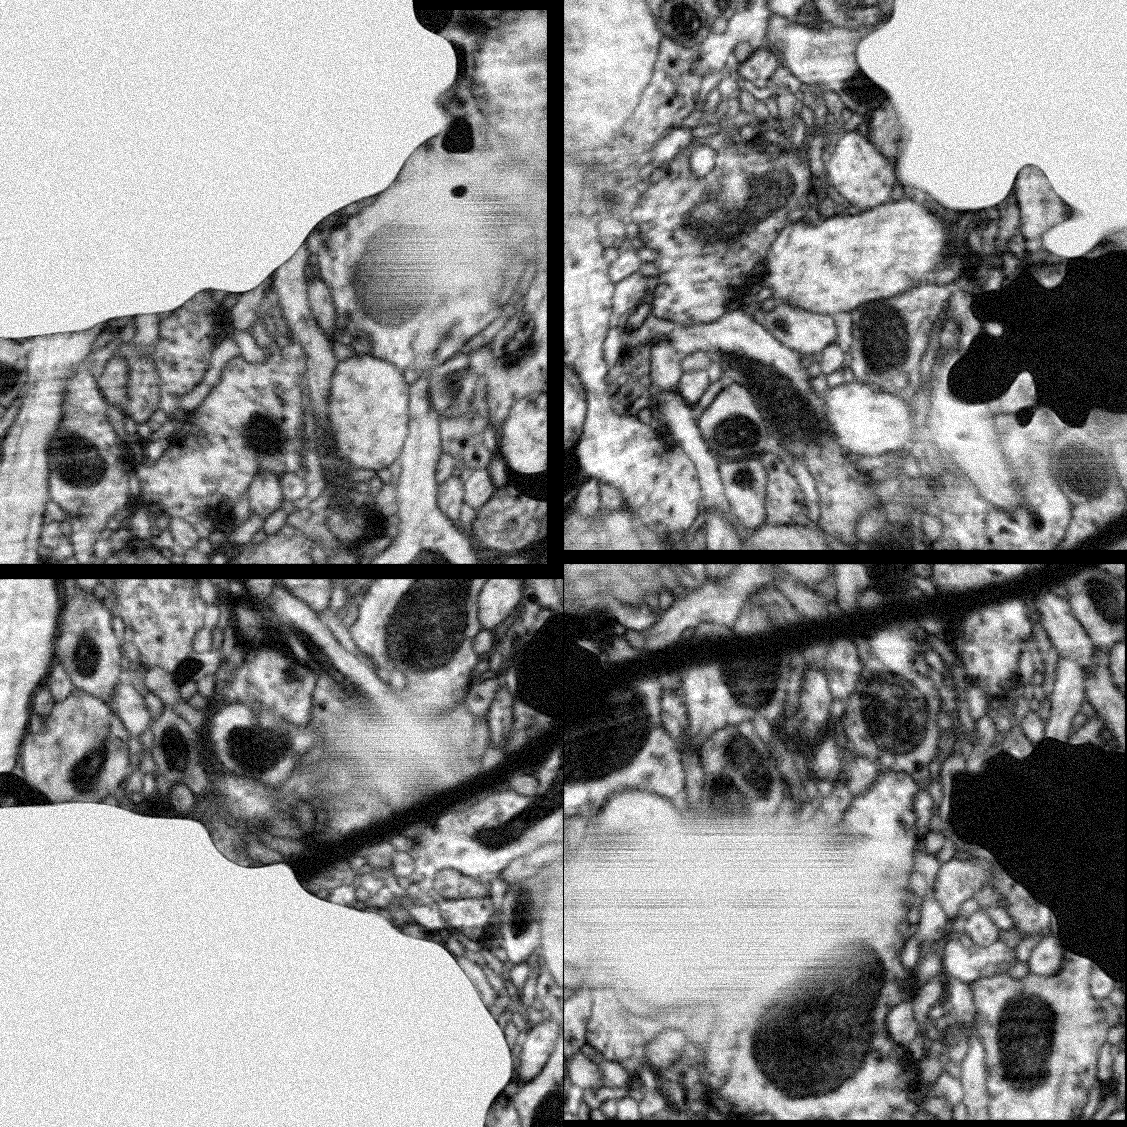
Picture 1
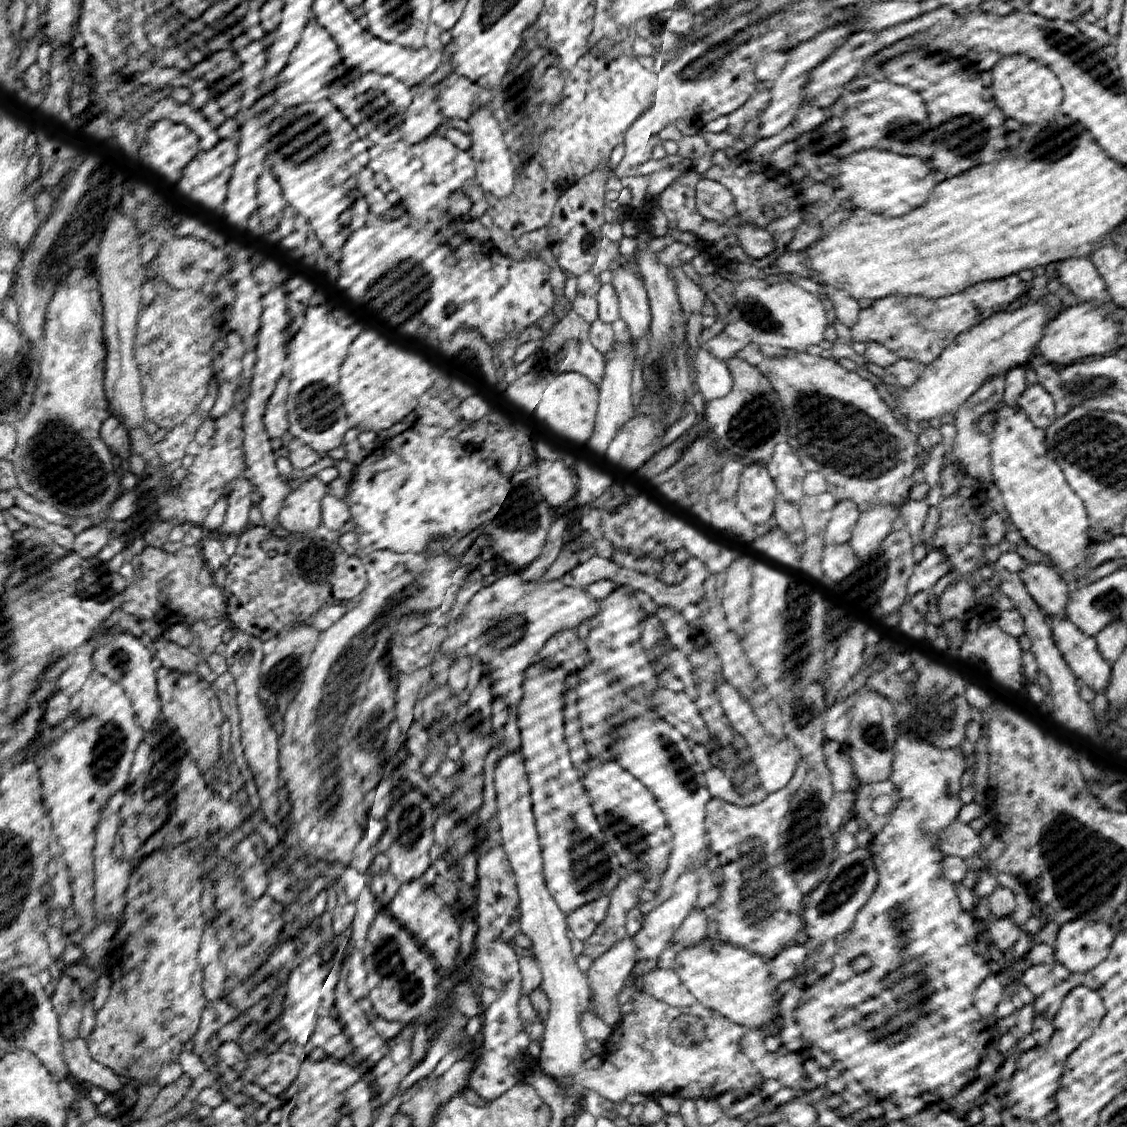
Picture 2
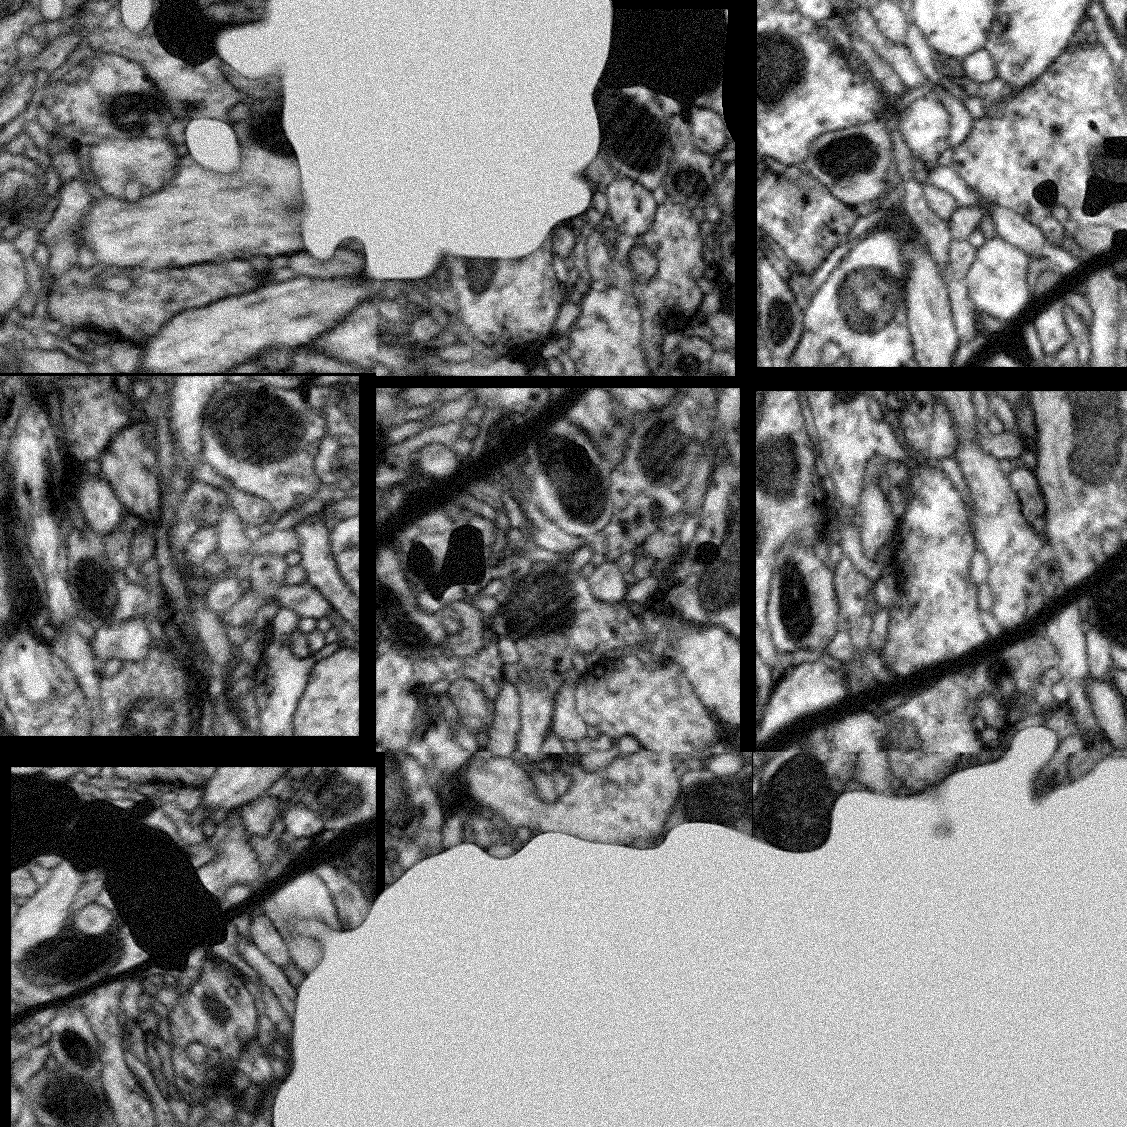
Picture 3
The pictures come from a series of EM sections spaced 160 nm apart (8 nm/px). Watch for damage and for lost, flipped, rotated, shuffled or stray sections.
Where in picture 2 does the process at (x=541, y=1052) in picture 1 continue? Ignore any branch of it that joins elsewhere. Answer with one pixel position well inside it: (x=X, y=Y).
(x=607, y=974)

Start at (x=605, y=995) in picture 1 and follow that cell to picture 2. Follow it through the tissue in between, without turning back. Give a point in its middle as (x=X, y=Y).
(x=691, y=1052)

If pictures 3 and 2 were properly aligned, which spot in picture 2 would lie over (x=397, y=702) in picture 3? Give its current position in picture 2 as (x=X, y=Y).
(x=438, y=1111)

